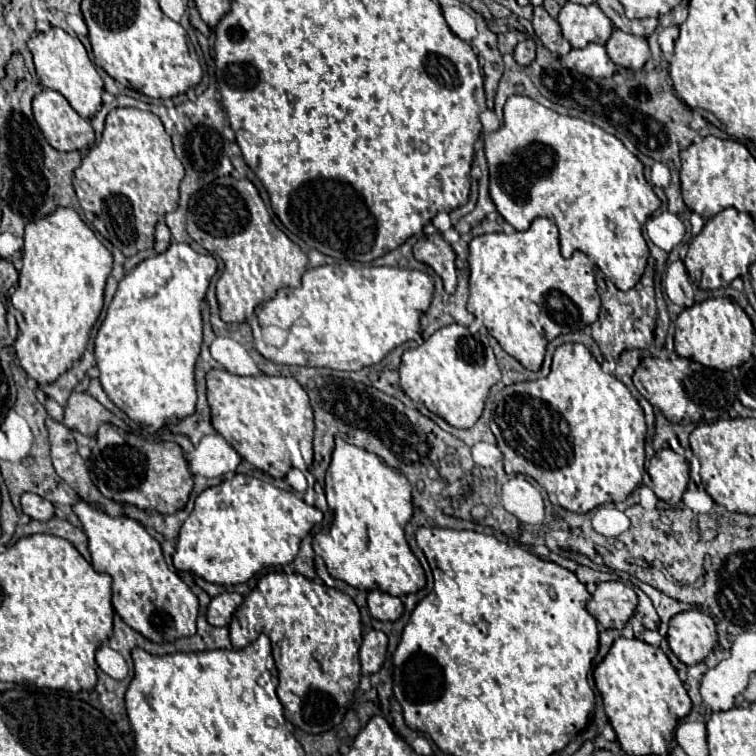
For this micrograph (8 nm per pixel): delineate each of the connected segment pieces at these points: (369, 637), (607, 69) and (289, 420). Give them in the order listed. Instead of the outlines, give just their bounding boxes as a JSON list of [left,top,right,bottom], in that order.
[[361,630,387,676],[561,44,615,78],[207,370,313,478]]

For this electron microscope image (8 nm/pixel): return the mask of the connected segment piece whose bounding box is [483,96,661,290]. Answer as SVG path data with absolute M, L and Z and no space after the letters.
M509 96L507 102L505 102L505 106L503 106L503 126L501 126L497 132L491 132L491 134L483 136L483 142L485 142L487 164L489 164L489 194L491 194L491 200L493 200L493 204L497 206L497 212L499 212L515 230L525 232L525 230L529 228L529 224L533 222L533 218L539 218L539 216L549 218L549 220L555 222L557 228L559 228L559 248L561 248L561 256L563 256L563 258L569 258L575 250L587 254L589 260L591 260L593 264L597 264L597 266L601 268L601 272L603 272L619 290L629 290L629 288L633 288L633 286L639 282L639 278L641 278L641 274L643 274L643 270L645 270L647 258L649 258L649 248L647 248L647 242L645 242L645 238L643 238L641 228L643 228L645 220L661 206L661 202L659 202L659 198L655 196L651 184L649 184L649 182L645 180L645 176L643 176L643 164L637 160L637 156L633 156L633 154L623 146L621 140L617 140L615 136L607 134L607 132L601 130L599 126L589 124L589 122L585 122L585 120L581 120L581 118L571 118L571 116L557 114L557 112L553 112L553 110L549 110L549 108L545 108L545 106L541 106L539 102L527 98L527 96Z

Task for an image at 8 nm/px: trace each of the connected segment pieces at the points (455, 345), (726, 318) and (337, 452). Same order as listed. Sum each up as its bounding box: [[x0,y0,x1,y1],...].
[[400,324,501,428],[675,298,753,370],[313,436,425,596]]

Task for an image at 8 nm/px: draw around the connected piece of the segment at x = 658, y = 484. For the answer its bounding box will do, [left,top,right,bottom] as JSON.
[642,448,689,506]

